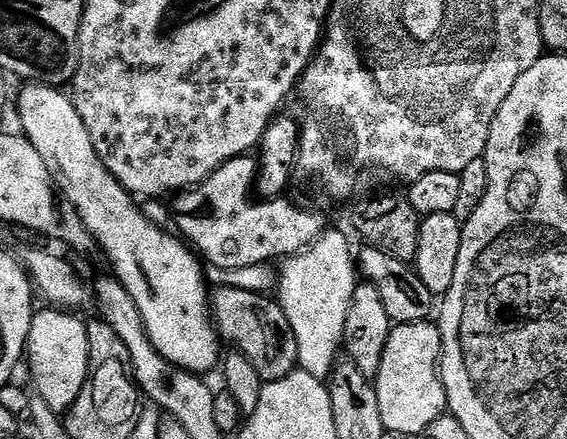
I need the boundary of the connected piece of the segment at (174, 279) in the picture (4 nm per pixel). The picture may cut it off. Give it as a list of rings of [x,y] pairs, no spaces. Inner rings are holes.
[[[35,81],[29,82],[20,91],[20,100],[17,101],[16,107],[20,110],[20,127],[19,130],[22,134],[29,139],[31,145],[34,145],[35,149],[38,149],[39,156],[42,157],[46,163],[46,167],[50,171],[53,177],[53,181],[56,184],[59,194],[63,196],[65,200],[68,200],[70,205],[73,206],[78,217],[85,223],[86,229],[89,233],[96,238],[99,243],[101,252],[112,262],[115,278],[118,279],[122,286],[125,287],[125,291],[134,299],[134,304],[138,307],[138,313],[141,314],[142,321],[145,323],[145,331],[148,334],[150,342],[154,349],[162,355],[168,362],[172,362],[173,365],[180,367],[184,371],[190,371],[193,373],[205,373],[212,366],[219,364],[222,359],[222,352],[220,353],[220,347],[222,348],[222,340],[217,332],[215,322],[210,310],[210,287],[204,284],[204,271],[201,260],[198,258],[197,252],[193,250],[191,246],[183,238],[171,235],[171,230],[159,227],[156,223],[152,223],[144,216],[141,204],[137,202],[133,196],[129,195],[128,190],[119,183],[114,176],[106,169],[106,165],[102,165],[102,161],[98,157],[98,153],[94,149],[94,143],[90,141],[90,133],[86,133],[86,125],[82,125],[82,117],[78,117],[78,109],[73,105],[71,98],[67,94],[64,95],[63,90],[57,89],[55,86],[47,83],[38,83]]]

